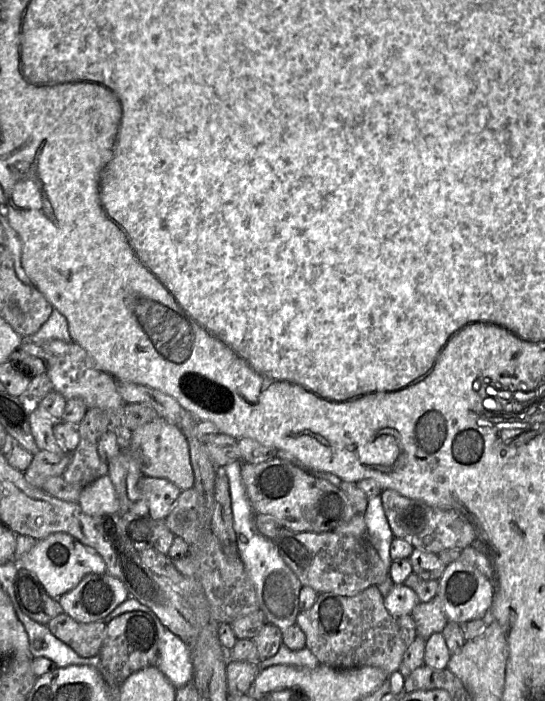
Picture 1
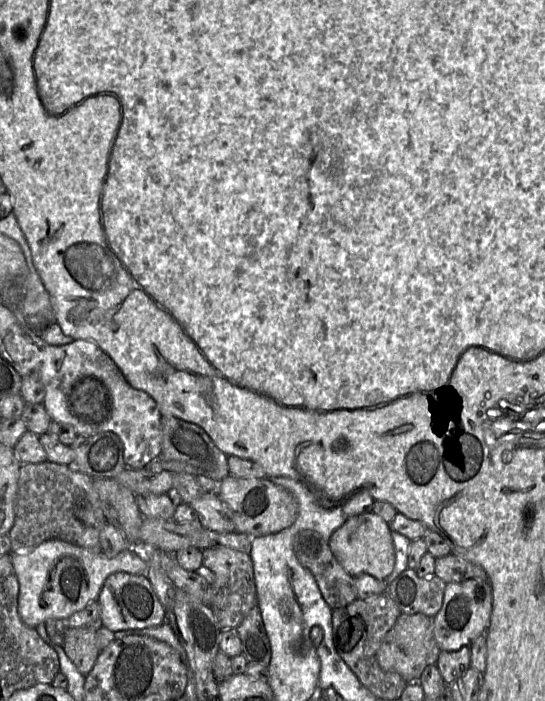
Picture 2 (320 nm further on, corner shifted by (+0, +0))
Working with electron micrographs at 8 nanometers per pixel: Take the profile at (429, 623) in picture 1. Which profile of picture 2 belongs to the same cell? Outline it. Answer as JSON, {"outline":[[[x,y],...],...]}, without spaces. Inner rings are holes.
{"outline":[[[401,614],[382,639],[376,658],[384,671],[398,673],[410,683],[418,682],[423,670],[428,665],[436,664],[440,652],[433,636],[433,618],[424,614]]]}

